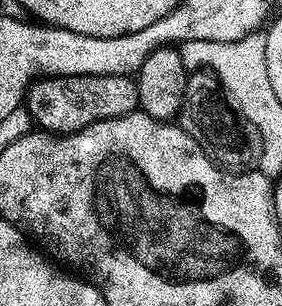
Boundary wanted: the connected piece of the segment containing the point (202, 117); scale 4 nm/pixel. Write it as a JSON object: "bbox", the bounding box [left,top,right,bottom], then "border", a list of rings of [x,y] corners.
{"bbox":[179,71,261,167],"border":[[[208,71],[189,73],[187,87],[183,91],[183,103],[179,114],[179,124],[211,160],[222,167],[253,167],[256,166],[261,154],[259,131],[237,114],[229,104],[220,79]]]}

